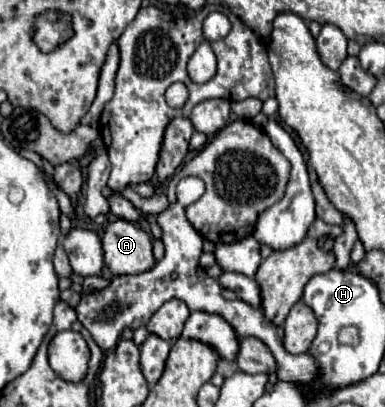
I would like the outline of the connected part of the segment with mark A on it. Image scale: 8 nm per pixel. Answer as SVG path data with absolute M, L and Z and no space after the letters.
M116 220L108 224L102 244L106 268L114 276L142 274L156 264L152 256L152 238L134 222Z

